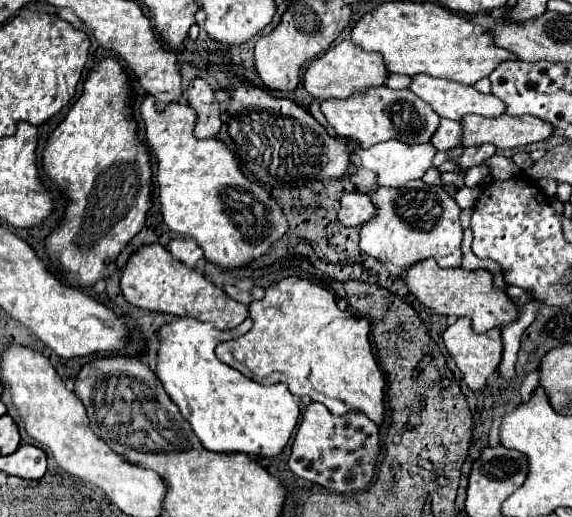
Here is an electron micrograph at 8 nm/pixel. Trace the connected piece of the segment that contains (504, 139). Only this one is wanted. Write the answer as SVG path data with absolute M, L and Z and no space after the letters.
M465 115L461 121L463 127L463 147L491 143L501 149L513 149L537 141L545 141L553 133L553 125L537 117L483 117L483 115Z

